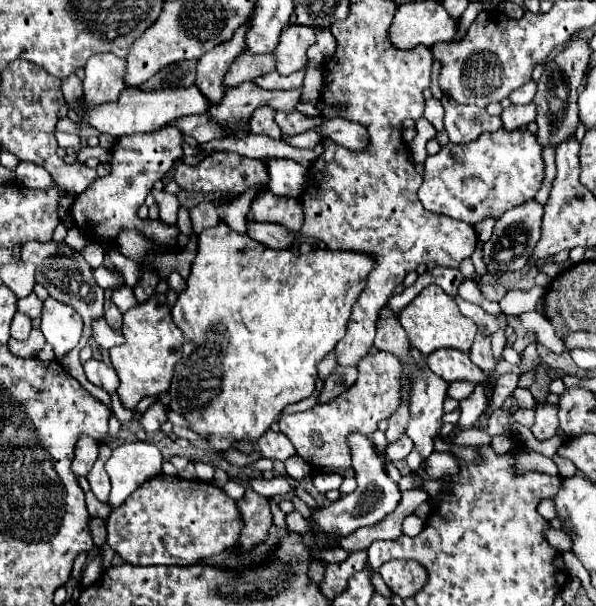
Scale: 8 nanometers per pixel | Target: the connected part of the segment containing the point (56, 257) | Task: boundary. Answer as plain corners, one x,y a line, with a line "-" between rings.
27,242
21,248
21,260
35,264
35,278
41,286
47,288
49,296
71,306
79,312
85,322
83,338
91,338
91,324
97,318
103,318
103,288
97,286
93,278
93,268
83,260
77,250
71,250
63,242

